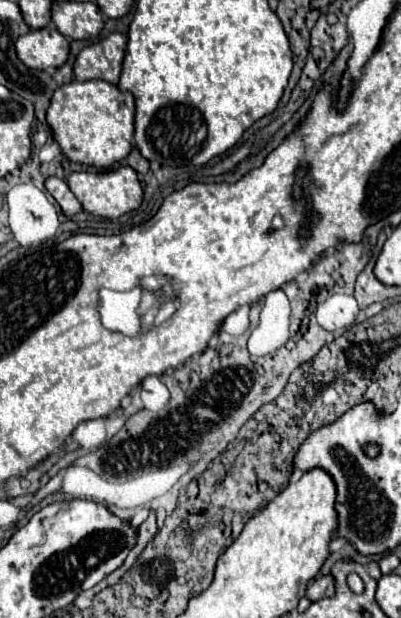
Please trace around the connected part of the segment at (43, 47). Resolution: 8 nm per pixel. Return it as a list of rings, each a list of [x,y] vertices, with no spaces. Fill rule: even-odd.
[[[48,25],[22,35],[16,43],[16,51],[18,59],[22,59],[22,63],[26,63],[30,69],[50,69],[66,63],[70,45],[54,25]]]

